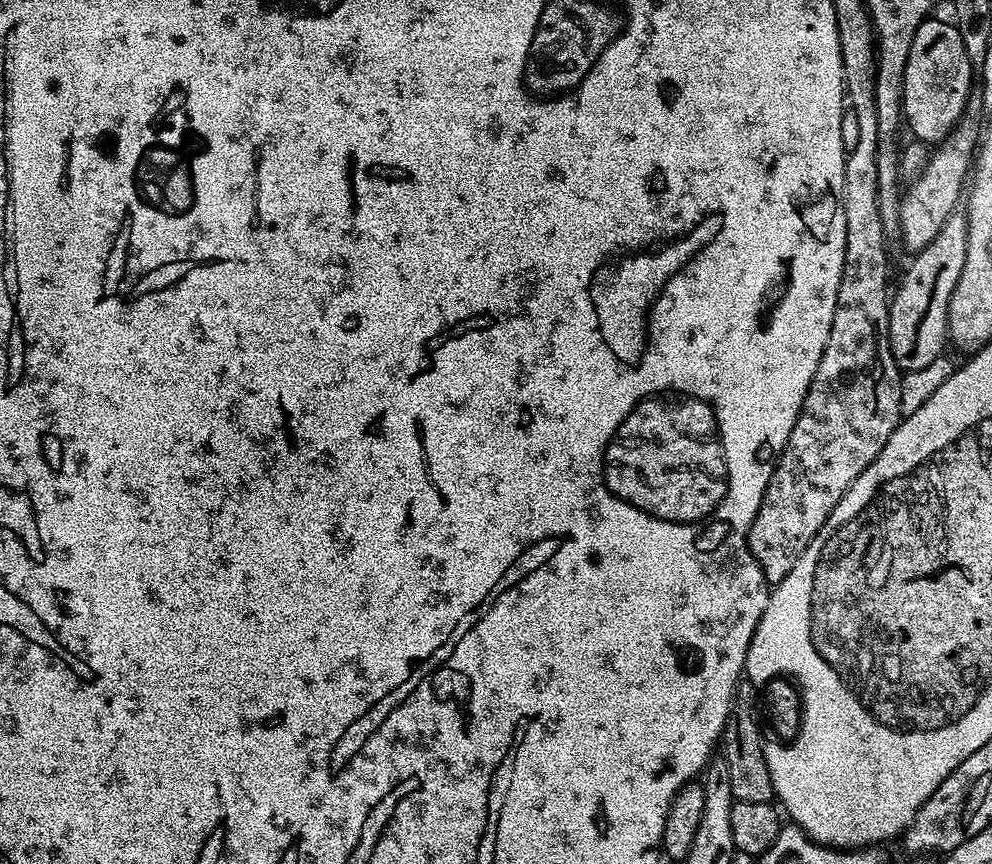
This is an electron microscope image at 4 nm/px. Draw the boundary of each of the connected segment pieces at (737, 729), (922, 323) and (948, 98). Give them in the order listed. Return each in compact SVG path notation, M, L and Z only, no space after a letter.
M747 678L741 679L737 684L736 694L732 697L732 712L728 716L728 725L724 727L722 755L730 770L733 801L772 804L774 793L770 770L764 761L766 744L765 741L760 741L760 716L756 713L756 692L757 685Z
M957 210L946 218L942 230L920 252L911 257L912 265L904 272L900 285L895 285L888 306L888 341L894 362L905 373L928 368L944 352L948 340L948 307L950 294L958 286L962 266L966 262L968 218Z
M929 18L918 26L914 34L914 42L910 46L910 54L906 58L904 71L904 107L902 120L909 128L911 135L929 146L935 146L945 140L950 130L955 126L960 117L964 115L968 106L968 96L974 91L973 85L968 85L968 76L964 71L969 71L970 65L965 59L962 38L953 28L951 23L944 20Z

